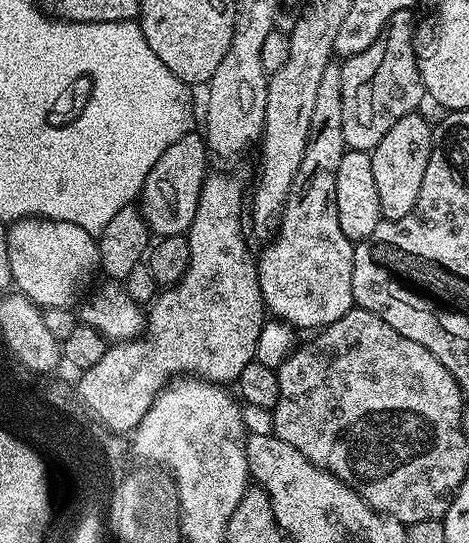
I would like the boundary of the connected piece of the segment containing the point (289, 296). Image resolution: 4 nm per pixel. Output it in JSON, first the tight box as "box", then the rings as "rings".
{"box":[256,64,354,332],"rings":[[[329,64],[326,72],[322,72],[318,96],[314,100],[314,112],[310,116],[310,132],[312,135],[308,137],[302,164],[292,177],[284,209],[278,215],[278,225],[270,241],[261,249],[265,250],[261,252],[260,258],[258,254],[256,262],[256,275],[260,281],[265,311],[273,319],[286,322],[300,332],[319,332],[334,324],[334,320],[342,320],[346,312],[354,309],[354,243],[342,233],[342,226],[338,224],[338,200],[334,200],[334,180],[346,149],[342,136],[342,72],[339,65]]]}

